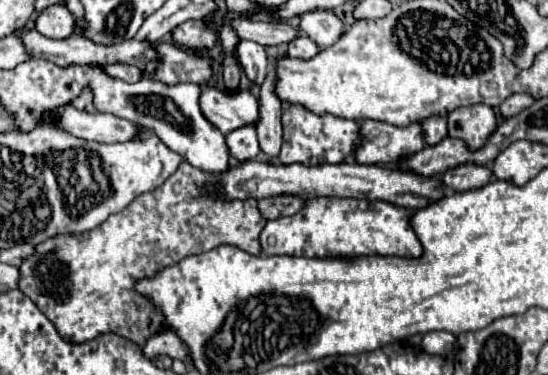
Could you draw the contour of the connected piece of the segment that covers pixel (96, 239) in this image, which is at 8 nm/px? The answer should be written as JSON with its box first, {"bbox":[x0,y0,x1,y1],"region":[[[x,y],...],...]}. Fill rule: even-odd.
{"bbox":[18,161,266,345],"region":[[[184,161],[178,171],[170,175],[158,189],[136,197],[122,213],[110,215],[88,235],[58,235],[36,245],[36,253],[20,265],[18,289],[36,303],[36,307],[54,323],[60,337],[68,343],[84,343],[96,339],[102,333],[116,333],[124,339],[144,345],[148,337],[166,331],[168,327],[164,325],[164,315],[156,311],[146,297],[134,291],[136,279],[144,275],[152,277],[162,267],[172,265],[188,255],[198,255],[228,243],[250,255],[260,255],[258,235],[264,229],[266,219],[258,211],[258,201],[248,199],[224,203],[214,199],[210,193],[200,195],[200,181],[214,181],[214,177]]]}

